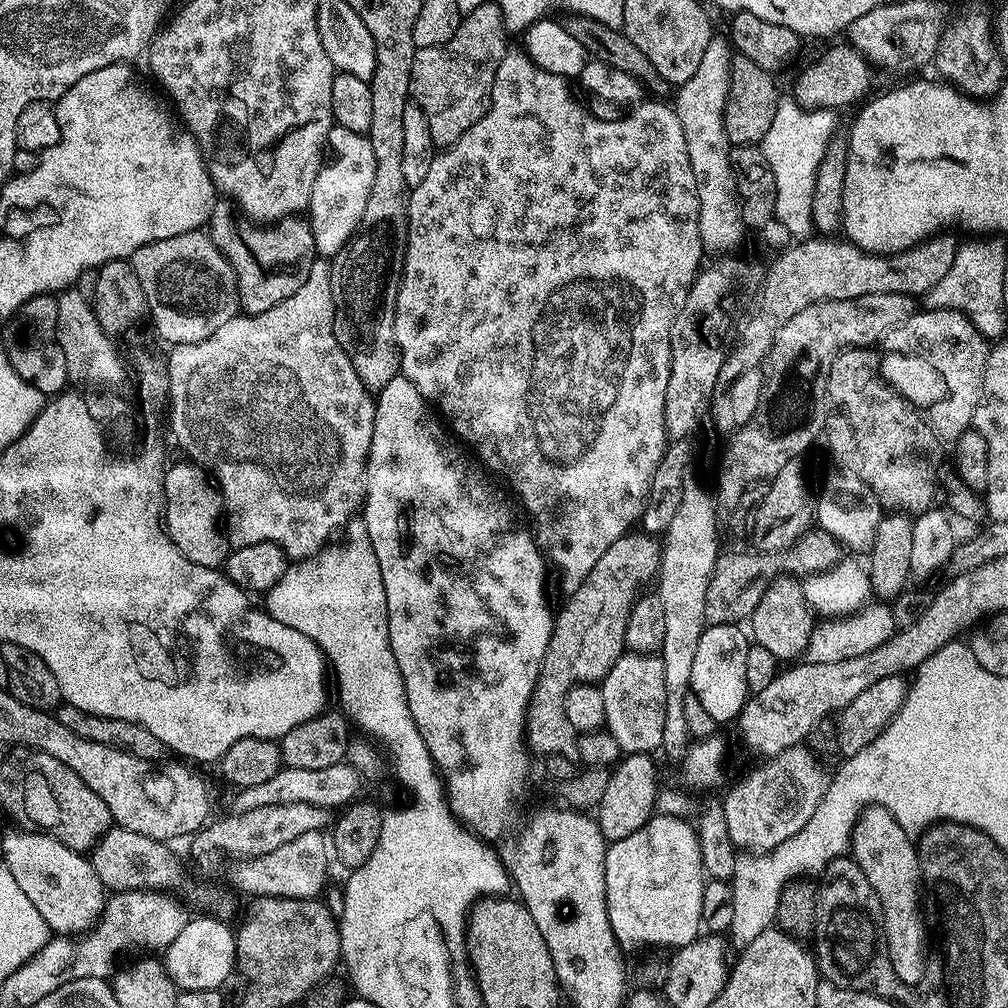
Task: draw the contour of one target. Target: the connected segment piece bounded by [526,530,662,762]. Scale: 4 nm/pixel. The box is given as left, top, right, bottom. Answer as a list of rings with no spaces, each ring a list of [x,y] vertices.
[[[633,530],[627,532],[594,566],[587,580],[571,593],[568,605],[561,612],[557,611],[552,625],[552,637],[546,646],[544,661],[540,664],[540,673],[532,691],[532,702],[528,705],[526,721],[526,740],[533,753],[540,752],[544,756],[562,754],[562,758],[578,761],[577,731],[570,726],[570,718],[566,718],[566,694],[576,684],[596,684],[603,681],[604,675],[624,655],[626,645],[626,622],[630,618],[630,610],[634,606],[637,596],[641,595],[644,580],[655,581],[660,571],[660,554],[662,544],[653,533],[647,530]]]

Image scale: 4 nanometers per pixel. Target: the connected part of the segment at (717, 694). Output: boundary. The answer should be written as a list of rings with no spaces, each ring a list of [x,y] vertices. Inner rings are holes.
[[[708,624],[702,638],[698,638],[698,651],[690,669],[691,695],[698,698],[702,710],[724,726],[727,720],[735,721],[750,699],[746,684],[746,654],[750,636],[740,624]]]

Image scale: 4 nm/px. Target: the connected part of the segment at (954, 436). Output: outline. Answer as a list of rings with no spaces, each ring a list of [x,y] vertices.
[[[949,308],[921,311],[912,317],[907,332],[913,352],[885,355],[880,361],[883,379],[917,408],[932,408],[932,429],[941,441],[954,442],[972,427],[974,410],[980,404],[989,341],[972,325],[970,318]]]

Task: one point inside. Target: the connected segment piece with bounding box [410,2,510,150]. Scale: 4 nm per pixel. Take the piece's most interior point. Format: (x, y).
(452, 84)

